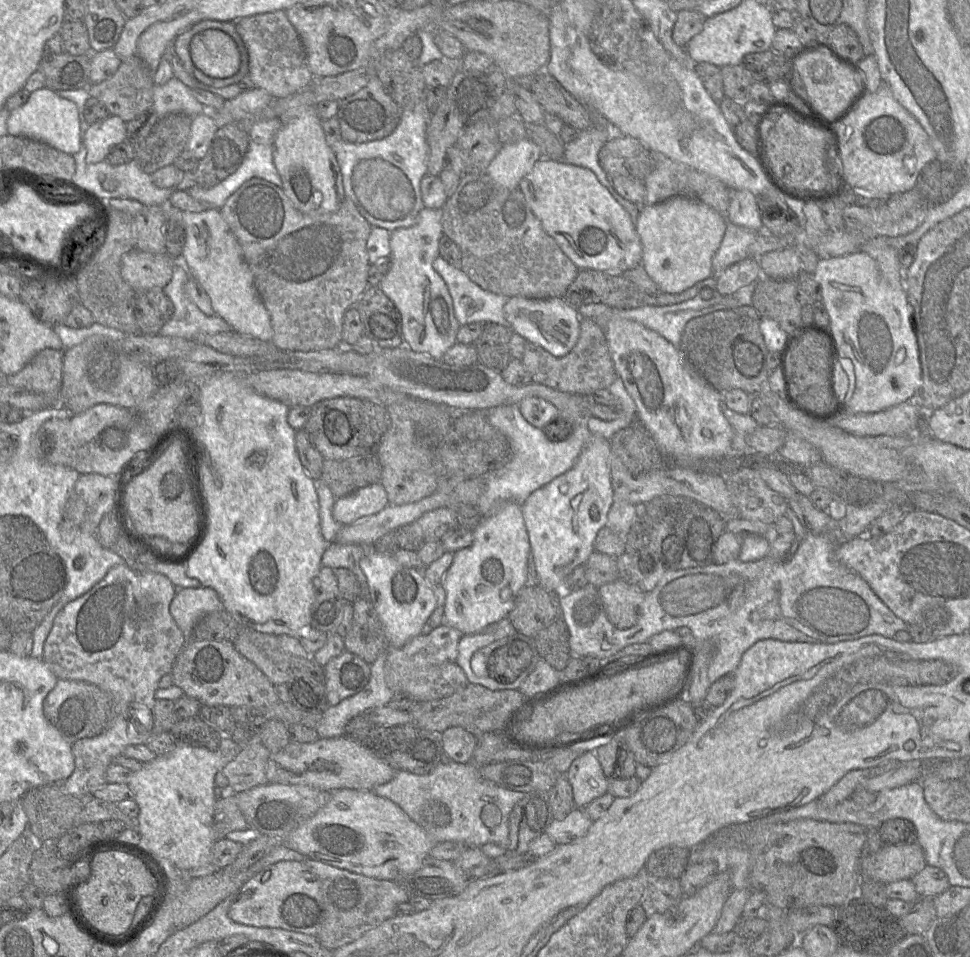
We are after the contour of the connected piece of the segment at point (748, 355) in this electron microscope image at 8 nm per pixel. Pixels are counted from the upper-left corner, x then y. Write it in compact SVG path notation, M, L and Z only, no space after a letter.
M752 306L715 311L687 322L679 350L693 368L717 391L740 389L757 395L768 388L768 349L760 330L761 316Z

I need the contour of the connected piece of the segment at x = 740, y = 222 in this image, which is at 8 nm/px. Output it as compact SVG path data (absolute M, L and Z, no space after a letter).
M727 189L728 195L731 193L727 221L754 232L764 231L757 197L747 190Z

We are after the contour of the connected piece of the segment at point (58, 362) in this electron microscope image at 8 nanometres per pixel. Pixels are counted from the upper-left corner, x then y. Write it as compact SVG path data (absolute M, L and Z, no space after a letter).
M44 349L19 372L7 376L6 384L39 394L55 395L60 404L62 366L62 350Z

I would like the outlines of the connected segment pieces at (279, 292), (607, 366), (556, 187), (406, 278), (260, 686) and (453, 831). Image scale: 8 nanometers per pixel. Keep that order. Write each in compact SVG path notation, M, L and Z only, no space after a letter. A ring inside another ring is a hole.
M251 178L244 182L221 207L220 213L228 224L233 235L237 239L252 275L255 288L259 293L271 319L273 337L271 342L280 351L314 351L335 349L342 341L343 318L345 312L352 306L356 306L358 300L368 287L368 270L370 263L366 250L367 239L371 232L371 225L361 216L354 203L344 197L338 209L332 213L323 215L307 215L297 210L281 187L261 178Z
M581 319L579 339L567 355L555 357L542 347L527 342L521 361L532 375L533 383L568 394L588 396L597 390L608 389L618 377L604 330L592 319Z
M540 158L532 170L521 179L518 188L545 232L556 241L578 270L590 269L621 274L642 263L643 248L630 215L588 168L568 164L562 160Z
M424 207L414 225L390 232L390 270L378 285L401 315L406 346L415 352L428 353L436 360L442 360L445 352L457 342L460 327L447 285L433 268L443 234L441 220L442 208Z
M188 639L176 657L173 683L202 705L265 708L280 702L274 685L258 667L238 652L232 641Z
M472 762L441 764L426 775L396 771L387 783L373 792L398 805L414 822L423 827L435 843L456 841L467 847L495 844L507 849L509 845L509 816L525 793L512 791L484 779L480 767ZM431 803L443 803L450 812L450 823L438 826L431 823Z

